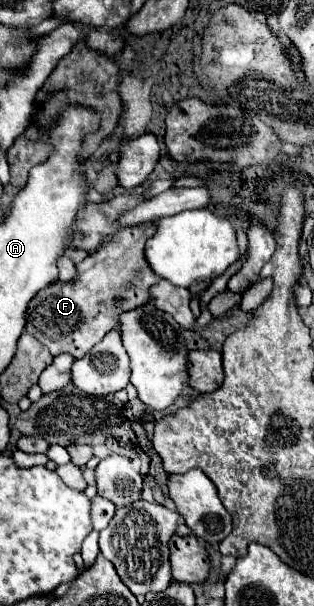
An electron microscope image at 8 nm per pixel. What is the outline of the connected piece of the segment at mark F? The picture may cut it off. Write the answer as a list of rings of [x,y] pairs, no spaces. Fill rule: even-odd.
[[[153,223],[121,229],[121,237],[117,237],[117,241],[101,245],[101,249],[89,253],[75,265],[77,273],[69,283],[55,281],[39,291],[27,305],[25,331],[41,341],[53,357],[69,353],[75,359],[81,359],[93,345],[117,327],[121,313],[147,303],[149,287],[159,281],[143,255],[143,247],[153,233]]]

